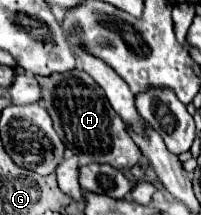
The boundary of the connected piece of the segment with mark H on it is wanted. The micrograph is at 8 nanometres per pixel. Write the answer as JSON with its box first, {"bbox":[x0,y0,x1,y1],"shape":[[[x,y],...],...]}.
{"bbox":[38,69,142,169],"shape":[[[82,69],[38,77],[38,83],[42,87],[40,103],[50,113],[56,133],[60,135],[66,149],[70,149],[80,161],[108,163],[116,169],[132,169],[142,159],[142,153],[128,135],[120,115],[110,107],[108,99],[104,99],[104,91],[100,91],[94,79]]]}

